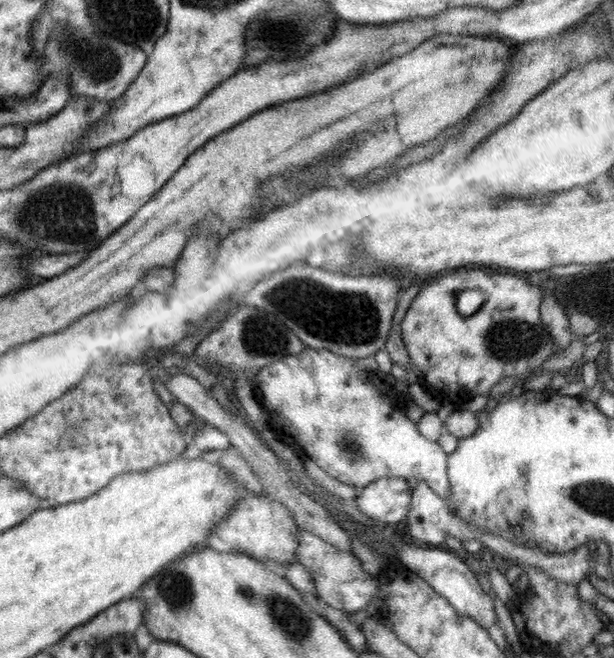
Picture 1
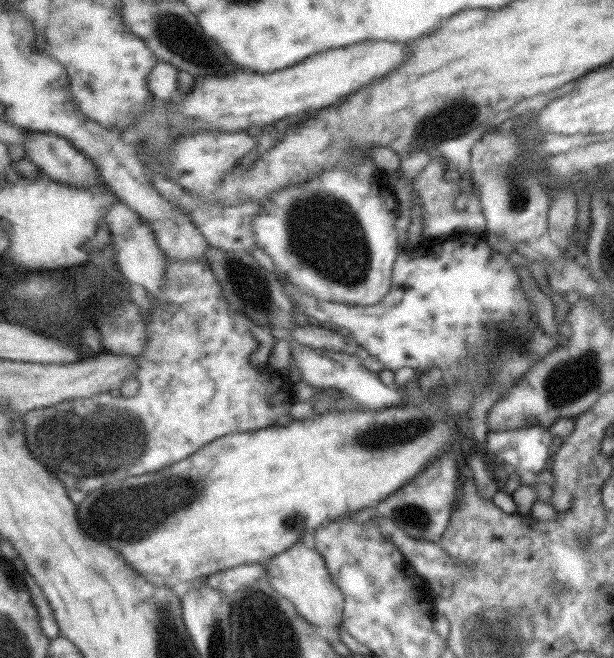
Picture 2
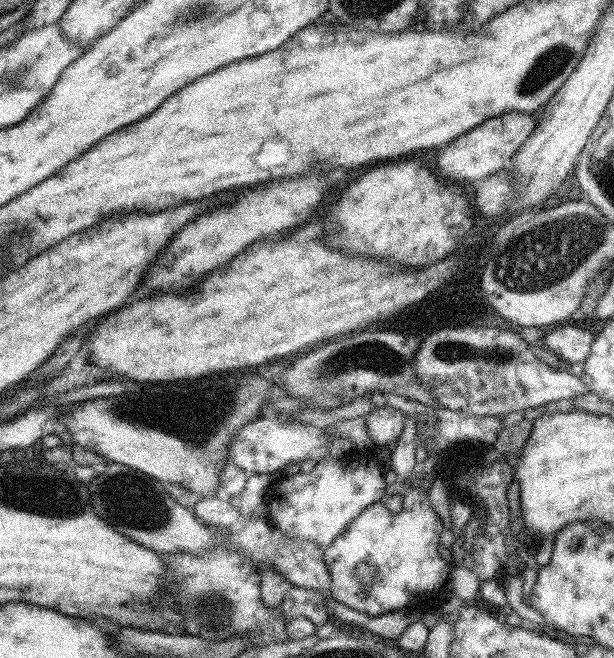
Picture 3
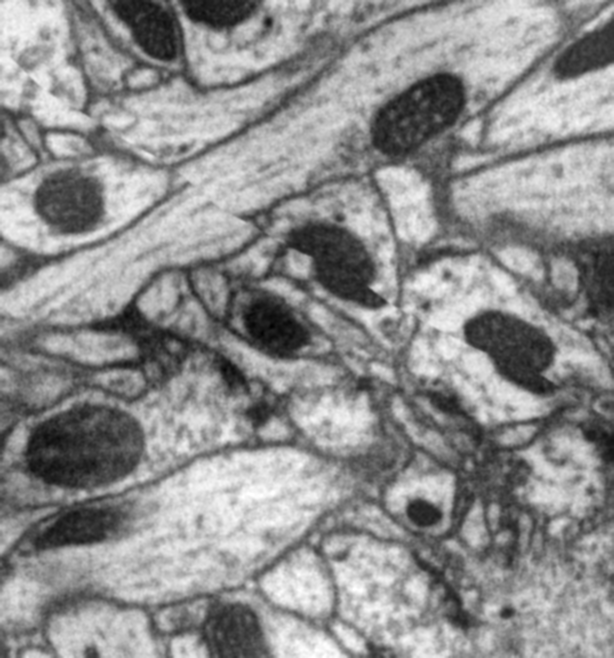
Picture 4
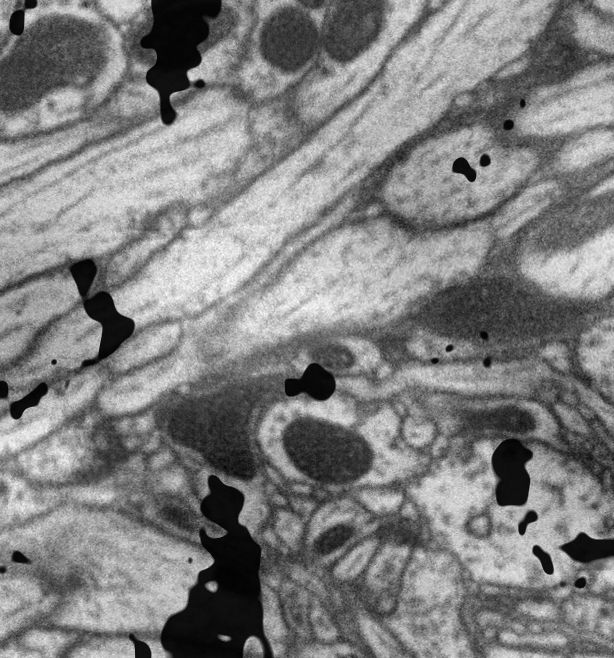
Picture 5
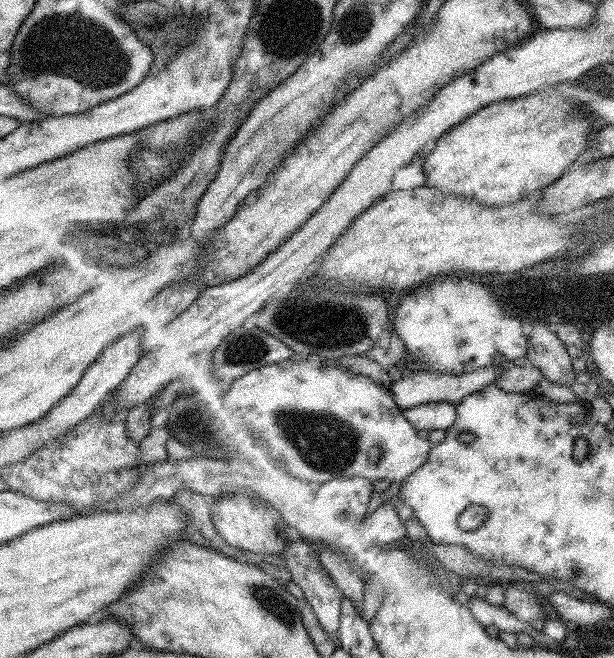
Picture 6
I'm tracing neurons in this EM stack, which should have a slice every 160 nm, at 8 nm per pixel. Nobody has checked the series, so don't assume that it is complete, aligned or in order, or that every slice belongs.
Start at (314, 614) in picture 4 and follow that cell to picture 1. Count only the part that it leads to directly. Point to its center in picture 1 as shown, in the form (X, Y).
(258, 527)

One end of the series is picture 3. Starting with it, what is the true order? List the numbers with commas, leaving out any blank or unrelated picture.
3, 5, 6, 1, 4, 2

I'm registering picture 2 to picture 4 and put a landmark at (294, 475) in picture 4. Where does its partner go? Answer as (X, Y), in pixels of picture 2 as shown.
(291, 462)

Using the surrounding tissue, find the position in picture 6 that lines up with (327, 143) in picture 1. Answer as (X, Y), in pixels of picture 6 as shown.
(332, 130)

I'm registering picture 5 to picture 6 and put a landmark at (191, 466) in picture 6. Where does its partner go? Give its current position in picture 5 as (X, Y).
(200, 469)

